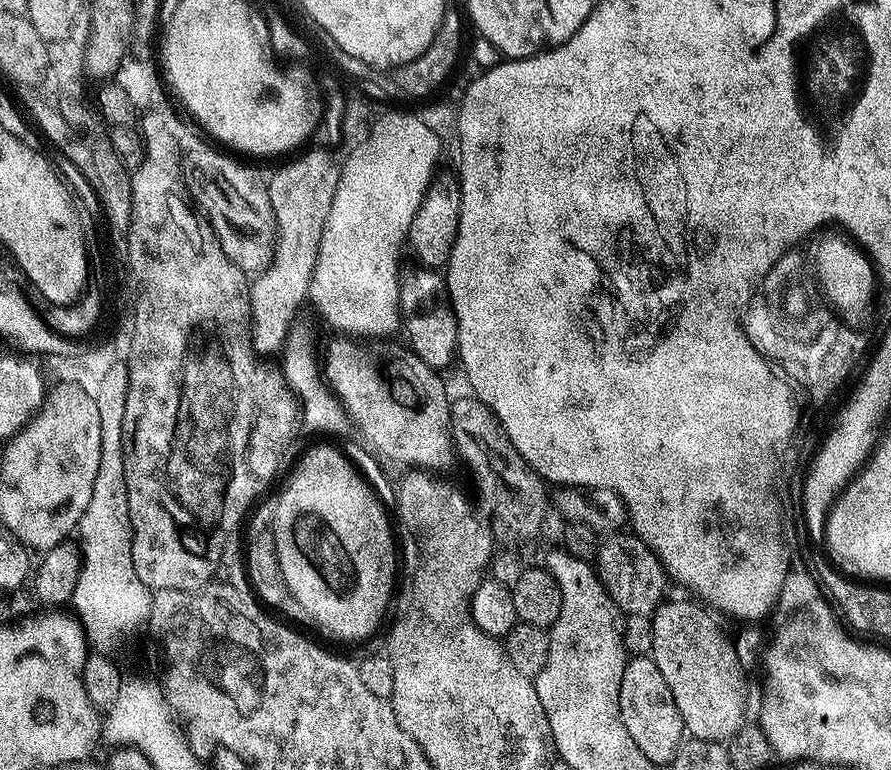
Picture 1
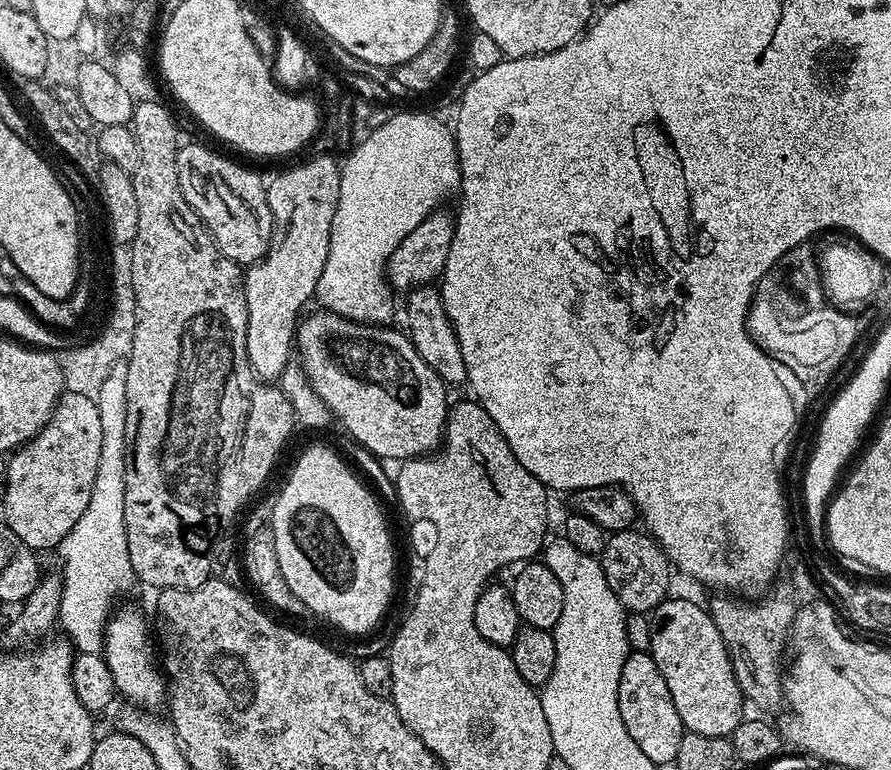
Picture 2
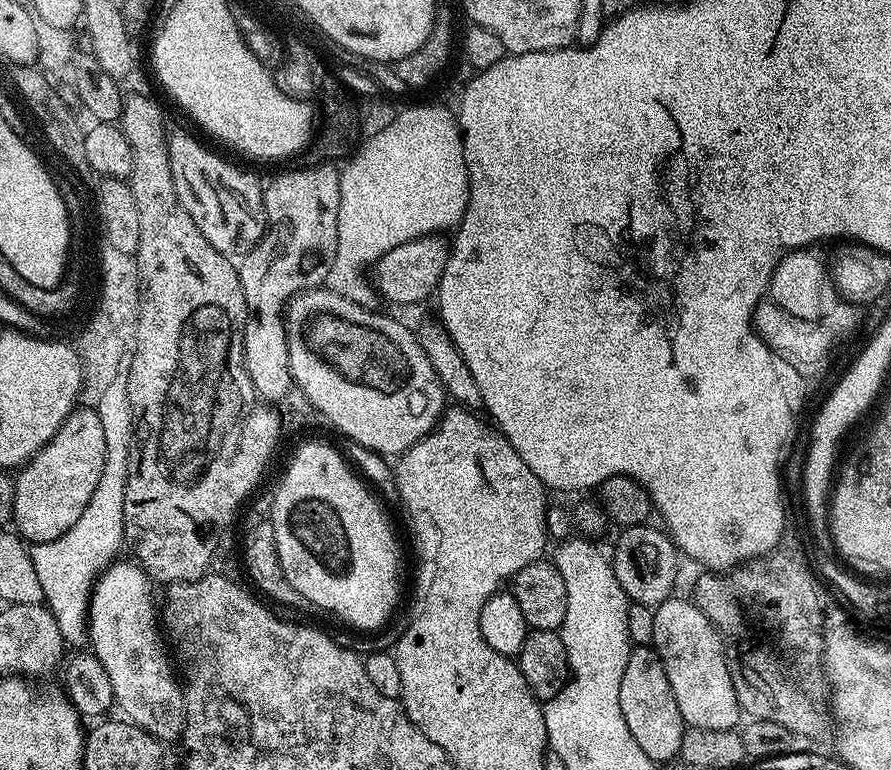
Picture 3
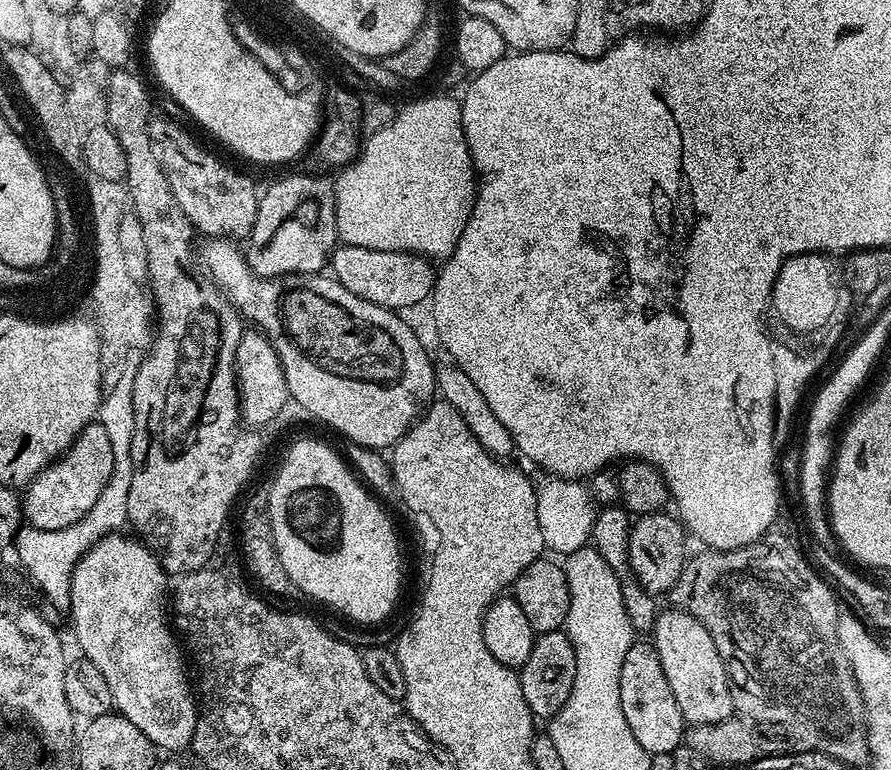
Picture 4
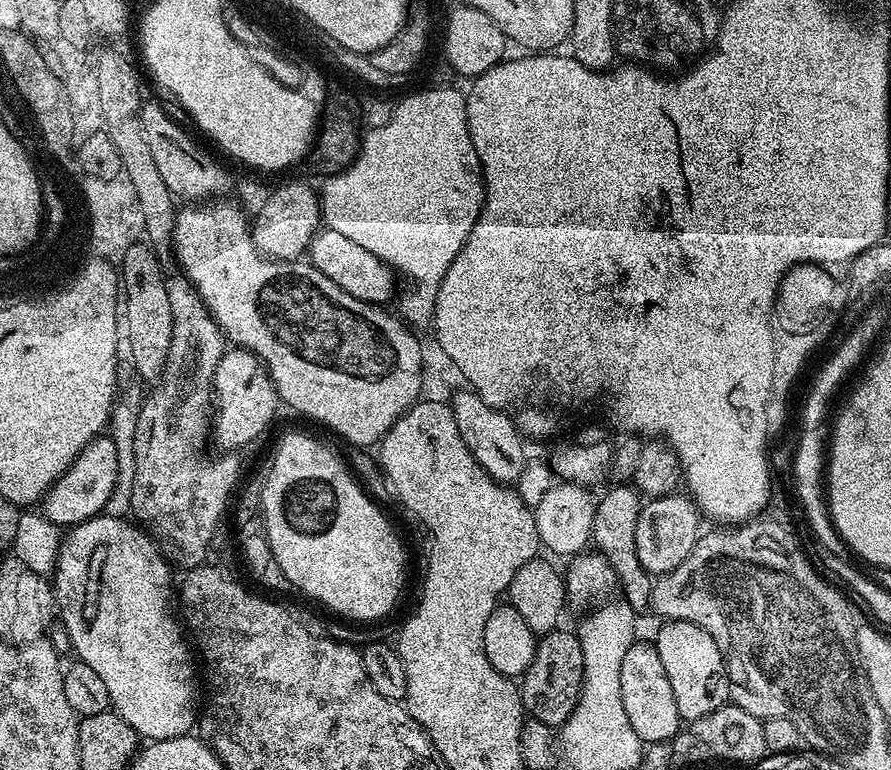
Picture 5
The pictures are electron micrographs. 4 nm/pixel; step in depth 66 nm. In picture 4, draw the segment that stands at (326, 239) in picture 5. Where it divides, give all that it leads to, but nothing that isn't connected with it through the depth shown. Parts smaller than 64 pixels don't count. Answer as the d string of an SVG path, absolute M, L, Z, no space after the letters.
M341 243L332 249L330 272L350 294L358 294L358 298L383 308L404 310L400 308L412 308L431 297L437 269L428 264L431 263L425 257L414 252L391 252Z

